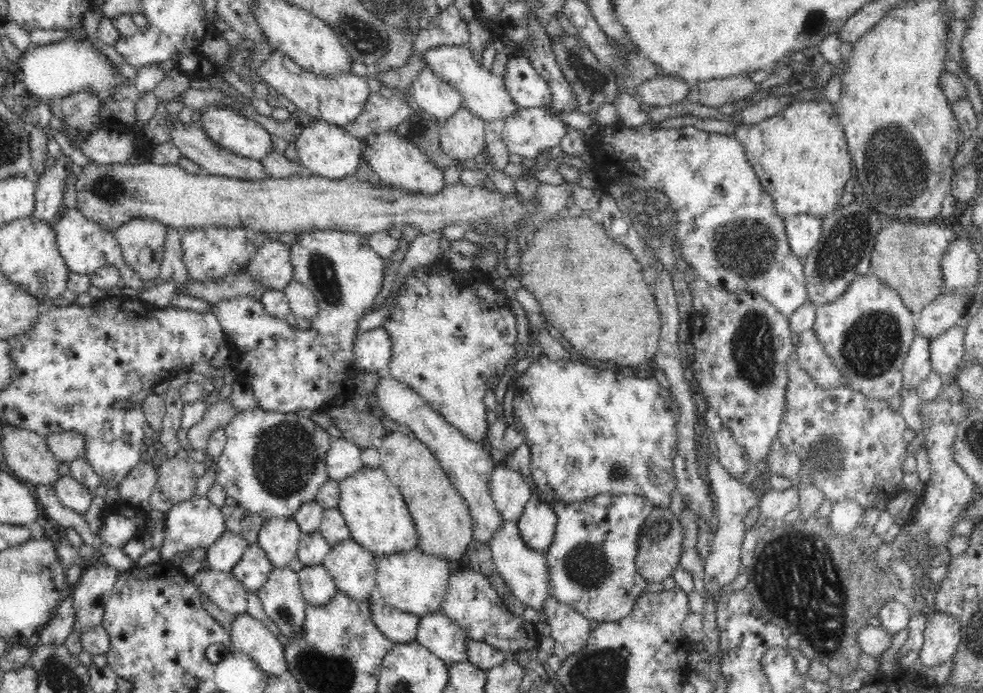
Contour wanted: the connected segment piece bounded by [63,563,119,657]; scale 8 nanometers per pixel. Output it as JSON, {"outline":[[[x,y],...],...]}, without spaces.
{"outline":[[[112,565],[86,566],[73,589],[75,630],[63,642],[75,657],[82,652],[81,632],[100,626],[104,620],[105,606],[112,596],[119,571]]]}

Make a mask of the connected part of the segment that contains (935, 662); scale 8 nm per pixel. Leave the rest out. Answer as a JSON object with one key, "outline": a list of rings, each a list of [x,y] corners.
{"outline":[[[936,612],[930,615],[923,632],[924,642],[919,650],[922,666],[942,666],[956,654],[961,641],[960,623],[956,617]]]}

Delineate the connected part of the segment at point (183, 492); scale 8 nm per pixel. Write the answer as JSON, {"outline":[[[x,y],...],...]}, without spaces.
{"outline":[[[152,456],[152,463],[157,472],[157,488],[169,497],[173,504],[195,497],[195,489],[199,481],[192,469],[192,463],[182,459],[169,457],[166,460],[158,460]]]}

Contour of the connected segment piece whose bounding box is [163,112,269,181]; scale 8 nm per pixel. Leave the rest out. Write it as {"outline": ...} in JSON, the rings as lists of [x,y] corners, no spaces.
{"outline":[[[167,112],[163,118],[166,128],[170,132],[170,139],[174,146],[178,147],[183,157],[192,162],[196,162],[202,169],[202,172],[208,175],[220,175],[228,178],[244,178],[249,181],[262,180],[269,177],[264,170],[263,164],[258,160],[250,160],[248,158],[238,157],[236,154],[230,153],[228,150],[222,149],[212,141],[210,136],[206,135],[204,127],[195,119],[191,123],[185,124],[180,121],[172,121],[170,114]]]}

